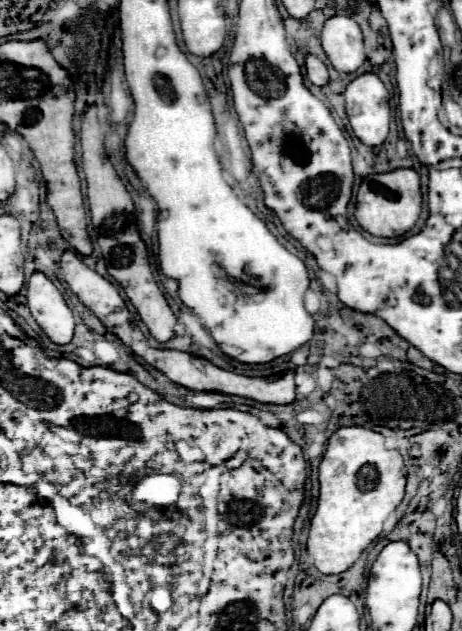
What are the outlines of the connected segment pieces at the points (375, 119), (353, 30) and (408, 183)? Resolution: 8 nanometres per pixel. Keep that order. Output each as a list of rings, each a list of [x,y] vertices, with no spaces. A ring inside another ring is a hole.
[[[362,74],[346,86],[346,114],[354,134],[366,146],[380,146],[388,136],[388,90],[376,74]]]
[[[350,16],[328,18],[320,42],[330,64],[338,72],[356,72],[366,60],[362,30]]]
[[[398,168],[386,174],[370,174],[362,180],[356,196],[354,218],[358,224],[374,236],[404,236],[418,220],[422,210],[420,176],[412,168]]]

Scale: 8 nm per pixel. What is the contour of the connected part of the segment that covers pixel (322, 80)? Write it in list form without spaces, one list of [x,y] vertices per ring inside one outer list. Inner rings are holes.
[[[306,56],[306,74],[308,74],[310,82],[316,86],[324,86],[328,82],[328,68],[316,56]]]

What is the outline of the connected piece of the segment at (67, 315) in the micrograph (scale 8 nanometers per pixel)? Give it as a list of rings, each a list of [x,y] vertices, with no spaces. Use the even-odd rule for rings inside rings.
[[[42,272],[28,280],[28,308],[54,344],[68,344],[74,334],[74,316],[60,290]]]

